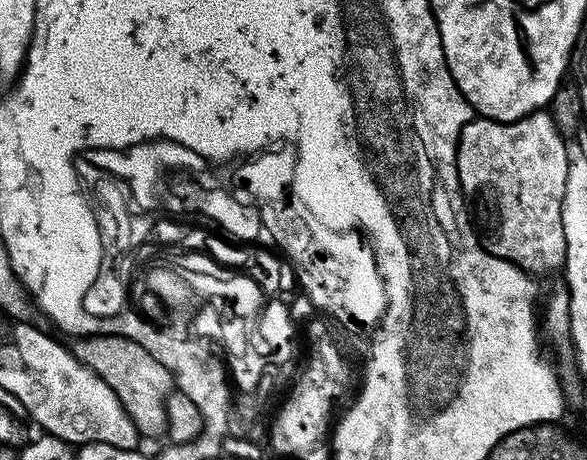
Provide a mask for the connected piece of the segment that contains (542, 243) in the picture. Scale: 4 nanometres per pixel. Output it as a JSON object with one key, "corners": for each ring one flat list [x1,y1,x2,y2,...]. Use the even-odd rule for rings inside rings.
{"corners":[[537,111,517,121,473,119,466,122,456,145,456,166,465,198,480,197,488,208,484,217,484,229,492,236,486,241,488,252,514,263,529,275,563,270,566,241,562,207,566,195,568,146,565,134,552,121,551,112]]}

